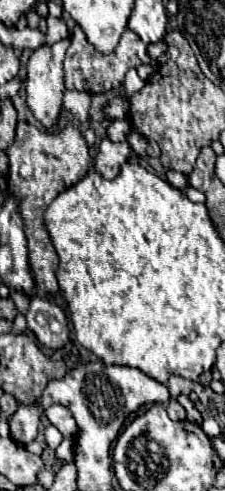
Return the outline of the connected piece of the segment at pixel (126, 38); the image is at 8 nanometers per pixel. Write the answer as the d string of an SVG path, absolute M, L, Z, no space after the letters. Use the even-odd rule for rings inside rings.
M76 25L70 37L70 47L64 59L64 73L66 73L66 89L76 89L84 93L106 93L118 87L124 81L124 75L130 67L138 67L140 63L152 63L147 55L147 44L140 43L140 37L134 31L124 31L118 47L110 55L98 55L94 47L86 41L84 31Z

